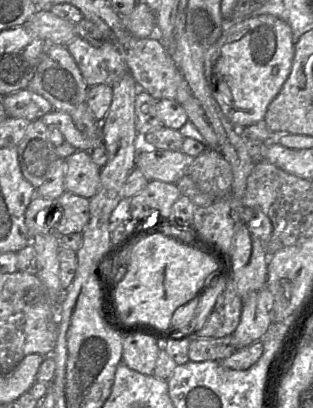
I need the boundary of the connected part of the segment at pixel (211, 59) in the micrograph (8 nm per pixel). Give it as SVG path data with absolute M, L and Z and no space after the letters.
M275 16L248 17L222 32L205 55L204 75L214 99L230 123L245 128L264 119L269 104L290 74L293 57L291 28Z

